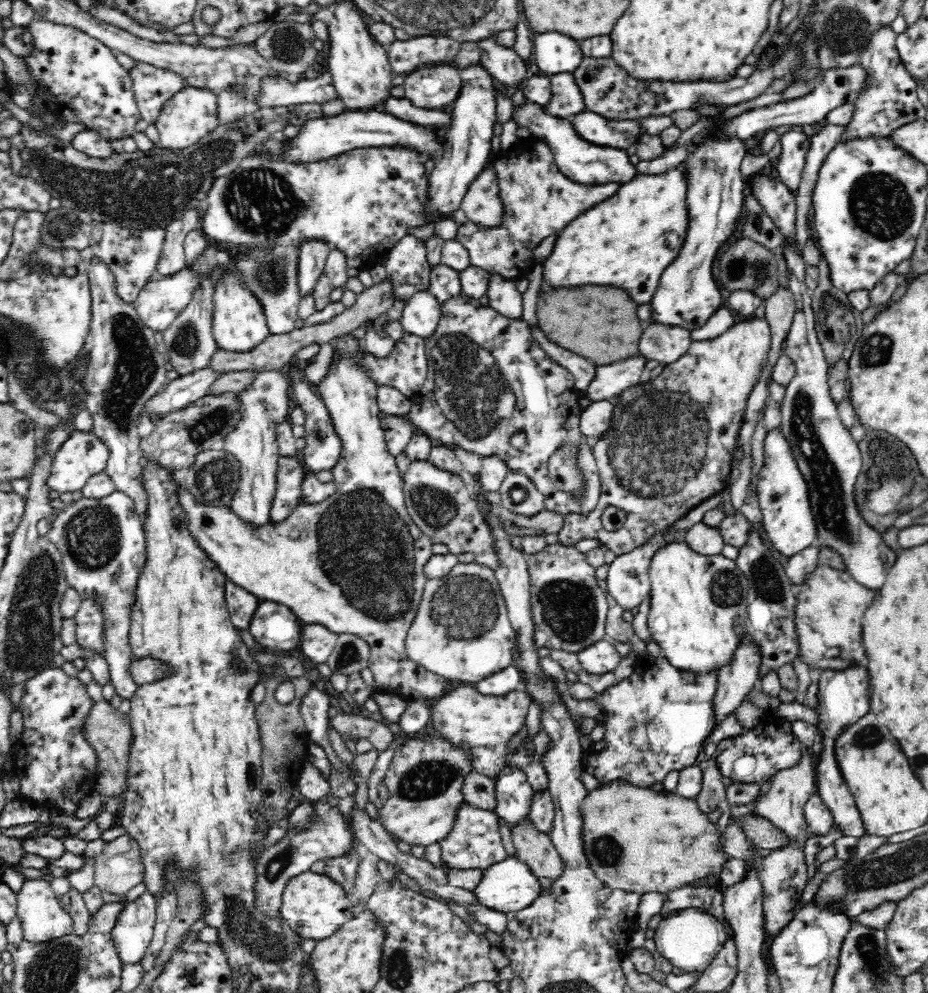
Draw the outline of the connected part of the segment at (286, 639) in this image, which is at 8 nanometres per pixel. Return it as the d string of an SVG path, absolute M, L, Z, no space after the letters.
M259 599L248 621L248 632L268 651L290 651L299 646L303 623L286 604Z

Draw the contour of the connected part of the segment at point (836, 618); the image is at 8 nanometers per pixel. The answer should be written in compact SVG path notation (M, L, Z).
M818 566L798 590L796 628L800 642L799 659L808 666L832 670L866 664L868 656L862 640L862 618L876 598L876 590L858 582L850 572L826 566Z

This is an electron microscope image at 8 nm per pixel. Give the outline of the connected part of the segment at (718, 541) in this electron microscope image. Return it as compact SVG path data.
M701 522L692 526L679 539L690 552L698 556L718 556L725 545L716 528L708 528Z

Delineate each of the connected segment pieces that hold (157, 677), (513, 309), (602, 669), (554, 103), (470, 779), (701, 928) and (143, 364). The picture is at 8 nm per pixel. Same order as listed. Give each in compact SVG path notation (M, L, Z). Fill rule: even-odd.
M134 653L129 656L127 672L132 683L140 689L152 687L162 683L162 680L166 680L170 676L176 676L178 669L176 669L176 665L172 665L172 661L160 659L156 655L150 655L150 653L136 655Z
M494 272L488 276L486 295L489 305L506 316L522 317L522 294L513 281L507 280L502 274Z
M608 638L599 640L592 646L577 652L579 666L590 674L602 675L614 672L620 666L623 658L618 648Z
M571 73L549 75L551 82L551 95L546 104L546 109L554 115L569 117L577 112L584 111L582 93L573 83Z
M468 772L463 776L460 787L463 800L474 807L484 810L495 810L495 784L494 779L488 775Z
M692 908L674 911L664 916L658 927L654 929L653 939L657 948L656 954L664 956L672 967L678 967L681 972L685 973L696 970L704 972L722 948L725 936L724 923L720 918Z
M94 257L85 264L88 268L89 282L93 298L92 304L92 332L90 343L92 346L93 360L89 370L86 370L84 378L80 382L82 391L85 391L83 406L92 415L91 433L99 438L109 450L109 459L105 472L112 479L116 491L129 494L134 498L136 512L143 522L148 522L150 514L150 494L144 479L144 462L139 451L140 434L137 429L136 417L140 407L158 389L161 389L168 381L166 372L169 368L166 355L158 352L158 342L154 338L152 329L141 323L136 309L132 304L126 304L119 300L114 289L114 275L100 259Z

